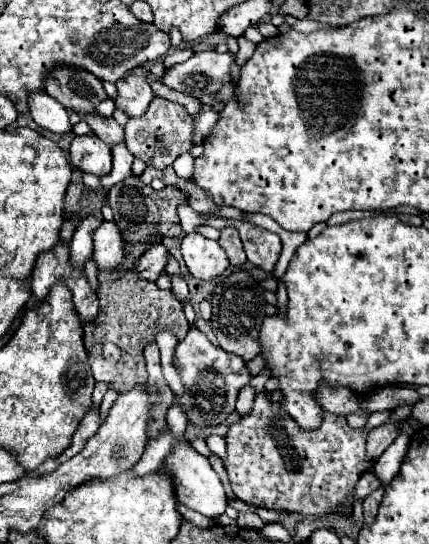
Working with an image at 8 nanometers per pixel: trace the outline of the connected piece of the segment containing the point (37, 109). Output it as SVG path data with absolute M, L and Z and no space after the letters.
M33 92L33 96L29 96L29 112L33 120L49 132L55 134L71 132L67 108L57 100L53 100L47 92Z

